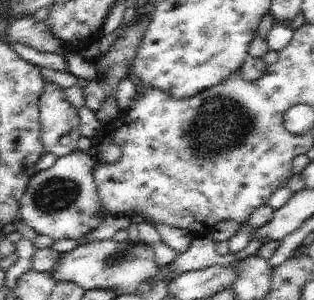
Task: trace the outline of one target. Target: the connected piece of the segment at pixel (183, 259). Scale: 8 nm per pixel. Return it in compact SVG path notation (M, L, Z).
M213 233L208 236L199 237L196 235L192 242L192 249L178 255L176 259L164 270L164 281L180 279L184 274L191 271L200 271L212 266L229 266L231 263L258 255L258 250L267 242L266 238L253 239L250 246L242 252L218 255L215 250L217 242L213 241Z

